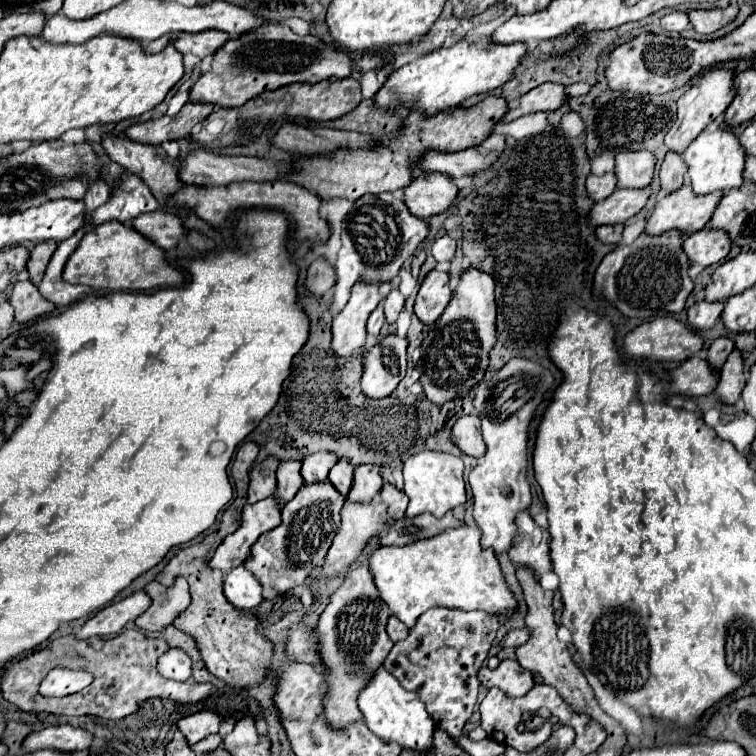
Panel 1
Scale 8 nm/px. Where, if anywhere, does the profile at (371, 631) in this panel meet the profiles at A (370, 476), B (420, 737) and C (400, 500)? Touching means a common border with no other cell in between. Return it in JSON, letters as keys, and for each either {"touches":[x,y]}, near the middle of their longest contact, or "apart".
{"A":"apart","B":{"touches":[361,691]},"C":"apart"}

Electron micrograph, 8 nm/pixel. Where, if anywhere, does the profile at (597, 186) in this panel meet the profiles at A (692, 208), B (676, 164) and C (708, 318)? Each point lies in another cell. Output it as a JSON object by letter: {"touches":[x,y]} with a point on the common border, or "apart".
{"A":"apart","B":"apart","C":"apart"}

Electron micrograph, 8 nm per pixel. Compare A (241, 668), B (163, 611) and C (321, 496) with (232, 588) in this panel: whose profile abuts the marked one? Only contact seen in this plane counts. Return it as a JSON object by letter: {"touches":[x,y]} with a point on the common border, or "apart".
{"A":{"touches":[228,600]},"B":"apart","C":{"touches":[254,577]}}

